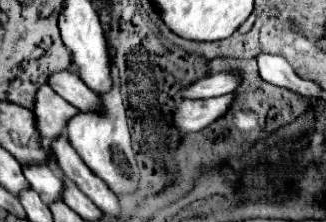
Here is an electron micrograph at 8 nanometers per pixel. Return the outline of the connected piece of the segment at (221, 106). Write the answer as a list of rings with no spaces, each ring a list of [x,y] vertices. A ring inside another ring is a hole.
[[[235,92],[207,100],[185,100],[179,104],[175,112],[175,124],[183,128],[183,132],[199,132],[211,126],[217,118],[225,116],[235,100]]]

